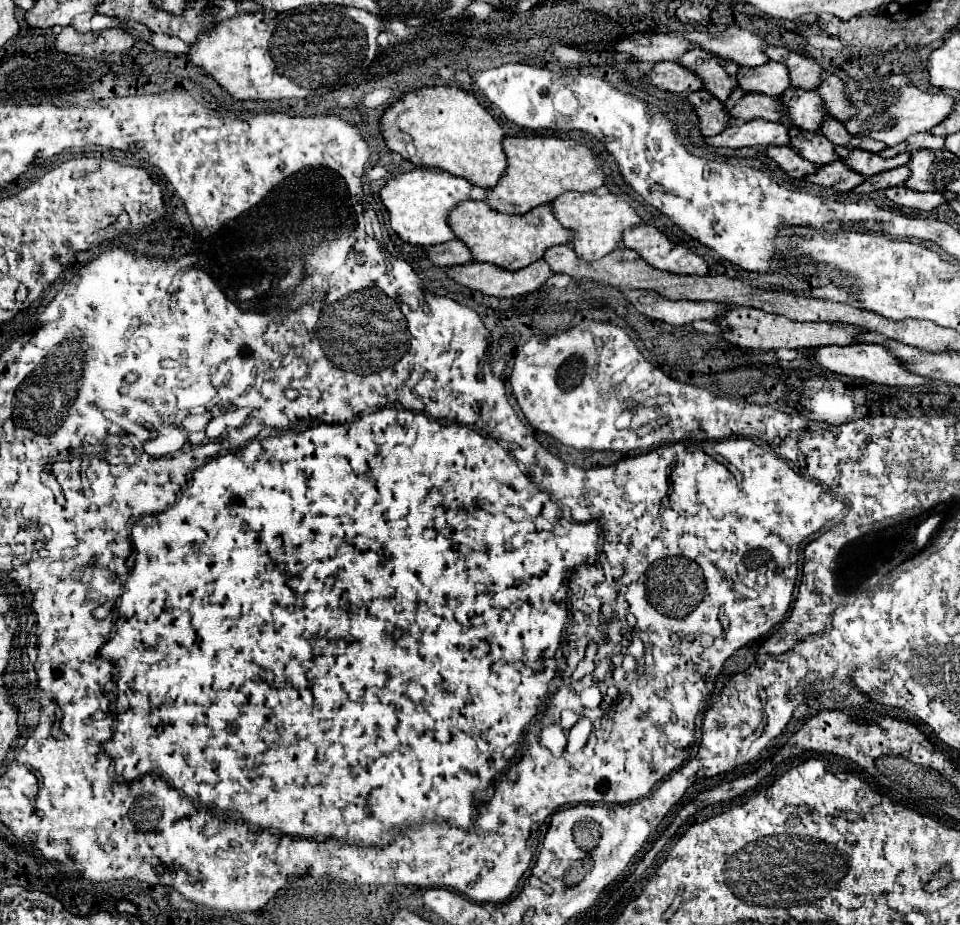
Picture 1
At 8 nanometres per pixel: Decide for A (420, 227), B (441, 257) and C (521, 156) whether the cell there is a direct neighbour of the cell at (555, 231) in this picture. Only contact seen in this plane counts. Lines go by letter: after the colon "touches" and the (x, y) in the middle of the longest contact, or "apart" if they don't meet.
A: touches (448, 214)
B: touches (467, 247)
C: touches (513, 213)

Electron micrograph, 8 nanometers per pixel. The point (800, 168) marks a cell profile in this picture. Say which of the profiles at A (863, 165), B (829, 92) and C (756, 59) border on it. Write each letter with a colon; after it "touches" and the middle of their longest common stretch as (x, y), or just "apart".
A: apart
B: apart
C: apart

